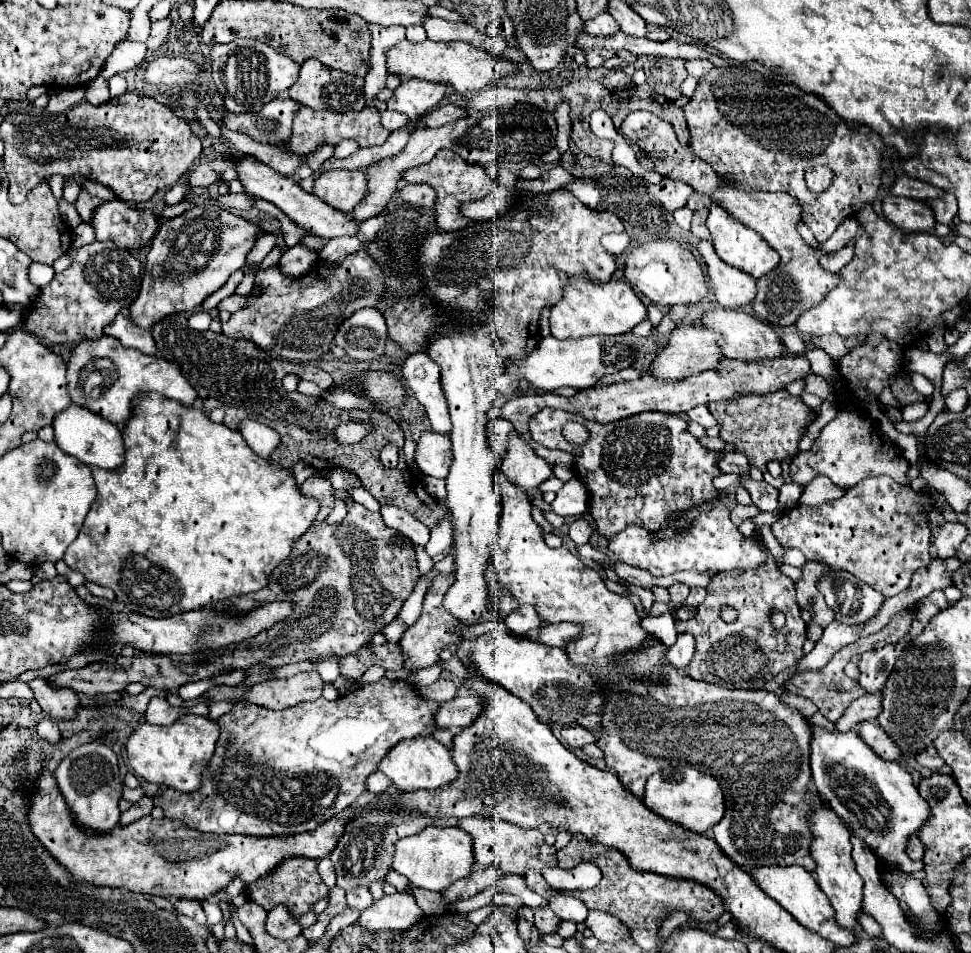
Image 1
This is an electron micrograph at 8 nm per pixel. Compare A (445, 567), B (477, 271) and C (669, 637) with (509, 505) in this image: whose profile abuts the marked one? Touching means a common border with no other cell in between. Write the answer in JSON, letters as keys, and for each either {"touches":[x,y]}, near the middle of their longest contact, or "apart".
{"A":"apart","B":{"touches":[500,507]},"C":{"touches":[643,629]}}

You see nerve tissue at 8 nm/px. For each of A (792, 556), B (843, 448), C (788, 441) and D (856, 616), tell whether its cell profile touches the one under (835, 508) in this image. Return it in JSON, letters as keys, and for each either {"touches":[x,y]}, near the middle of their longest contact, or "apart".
{"A":{"touches":[799,550]},"B":{"touches":[878,475]},"C":"apart","D":{"touches":[861,580]}}

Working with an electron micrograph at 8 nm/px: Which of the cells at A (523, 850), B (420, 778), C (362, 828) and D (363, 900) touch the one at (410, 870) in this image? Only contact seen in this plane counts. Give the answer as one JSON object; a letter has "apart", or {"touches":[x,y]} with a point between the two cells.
{"A":{"touches":[471,843]},"B":"apart","C":{"touches":[415,834]},"D":"apart"}

